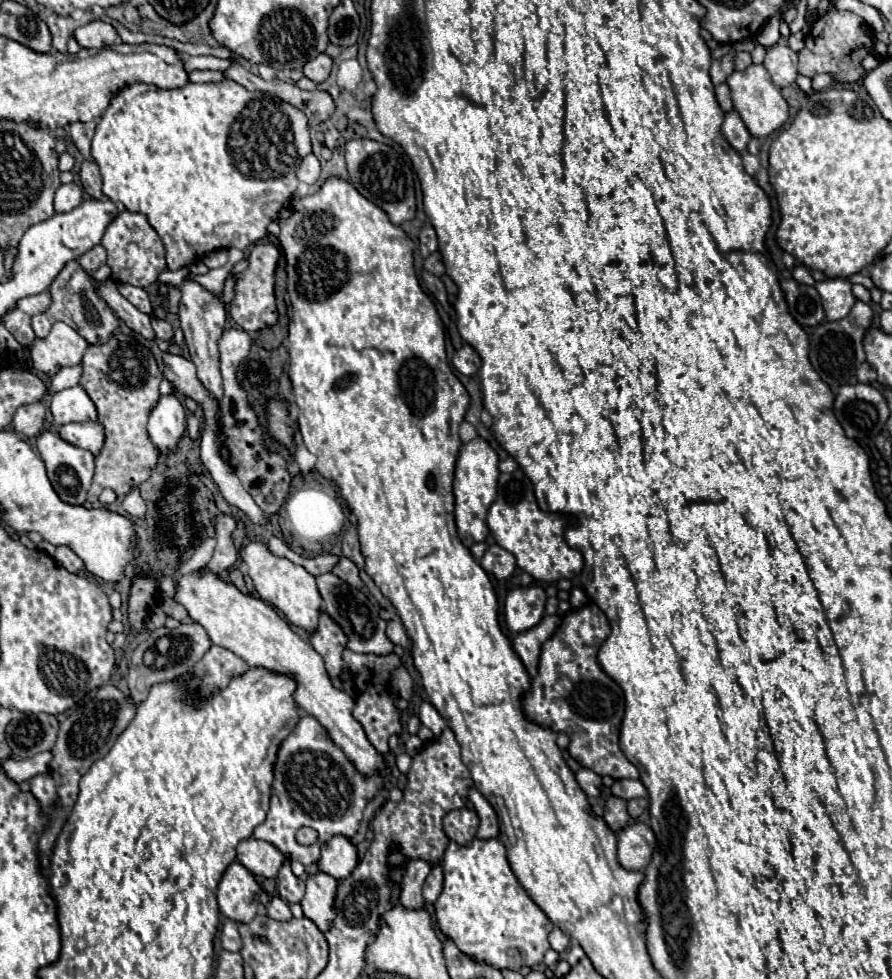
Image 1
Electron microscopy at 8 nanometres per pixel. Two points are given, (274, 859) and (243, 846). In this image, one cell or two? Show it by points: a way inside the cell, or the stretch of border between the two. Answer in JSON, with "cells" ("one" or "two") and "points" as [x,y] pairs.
{"cells":"one","points":[[261,852]]}

